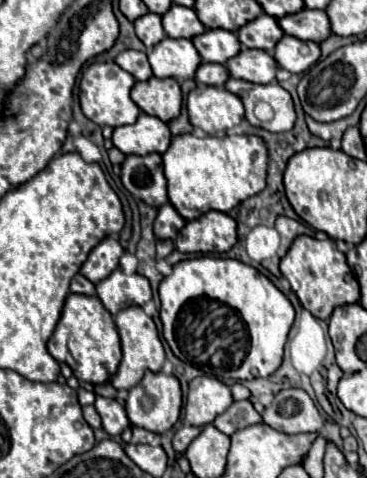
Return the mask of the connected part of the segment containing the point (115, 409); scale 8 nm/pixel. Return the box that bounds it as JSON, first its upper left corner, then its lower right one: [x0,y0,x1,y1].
[95,396,129,436]

